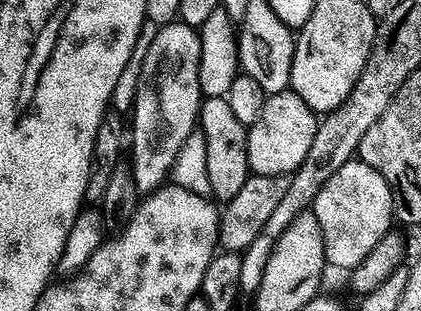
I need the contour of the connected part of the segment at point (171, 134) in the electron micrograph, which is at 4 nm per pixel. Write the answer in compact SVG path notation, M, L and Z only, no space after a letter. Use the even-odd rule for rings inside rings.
M181 22L161 25L156 38L152 38L148 54L142 59L142 73L132 109L134 145L129 145L128 159L139 193L149 194L162 187L180 146L184 146L184 138L196 131L198 111L204 99L199 74L200 38L197 31Z

